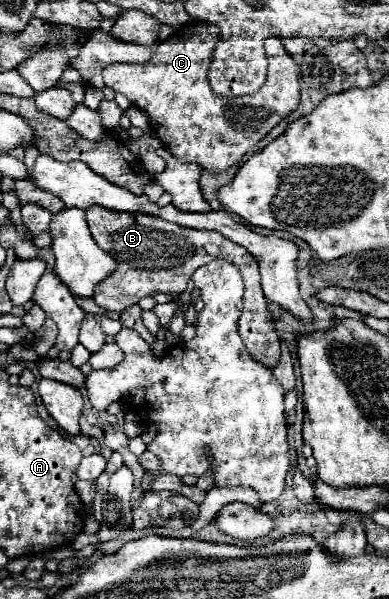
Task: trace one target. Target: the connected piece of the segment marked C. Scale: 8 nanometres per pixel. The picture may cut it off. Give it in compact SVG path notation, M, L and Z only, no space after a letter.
M192 20L160 42L148 62L114 62L104 70L104 84L124 94L132 106L148 116L150 128L172 156L180 162L196 162L206 170L226 170L238 164L260 138L296 110L300 100L298 66L282 46L282 40L274 36L266 38L268 80L262 90L246 98L218 98L206 84L206 66L219 39L218 26Z

